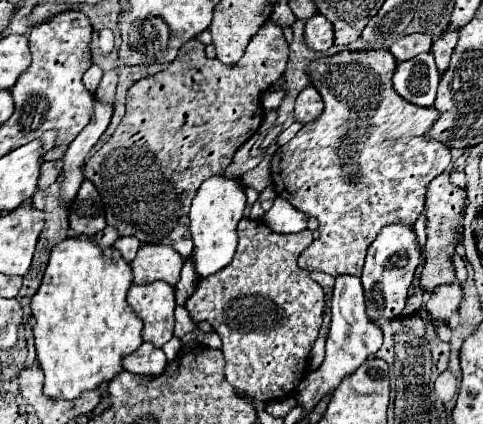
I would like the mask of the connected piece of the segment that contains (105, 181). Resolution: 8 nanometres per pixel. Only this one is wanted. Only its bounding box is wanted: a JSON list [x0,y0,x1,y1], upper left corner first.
[84,22,288,256]

